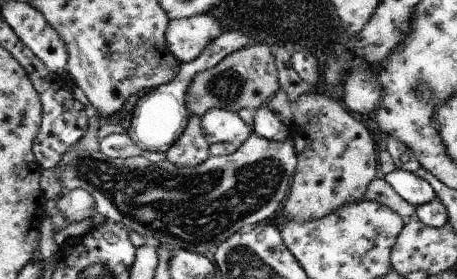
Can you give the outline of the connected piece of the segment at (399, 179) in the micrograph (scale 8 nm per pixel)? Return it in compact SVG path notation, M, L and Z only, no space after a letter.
M395 169L383 177L395 189L395 192L403 197L403 200L410 202L411 206L415 206L415 208L438 199L434 188L431 188L426 180L411 172Z

